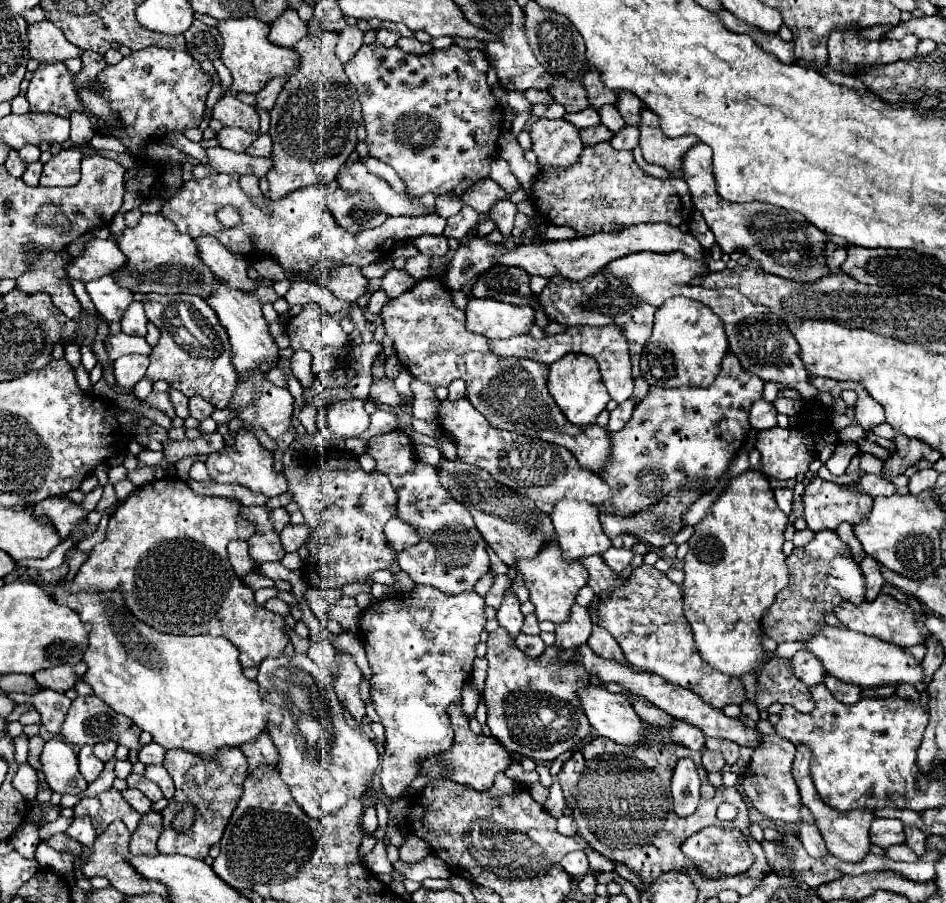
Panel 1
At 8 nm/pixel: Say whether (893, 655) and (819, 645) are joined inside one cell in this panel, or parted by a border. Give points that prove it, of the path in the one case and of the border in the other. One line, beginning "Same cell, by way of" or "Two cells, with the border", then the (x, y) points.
Same cell, by way of (856, 648)

